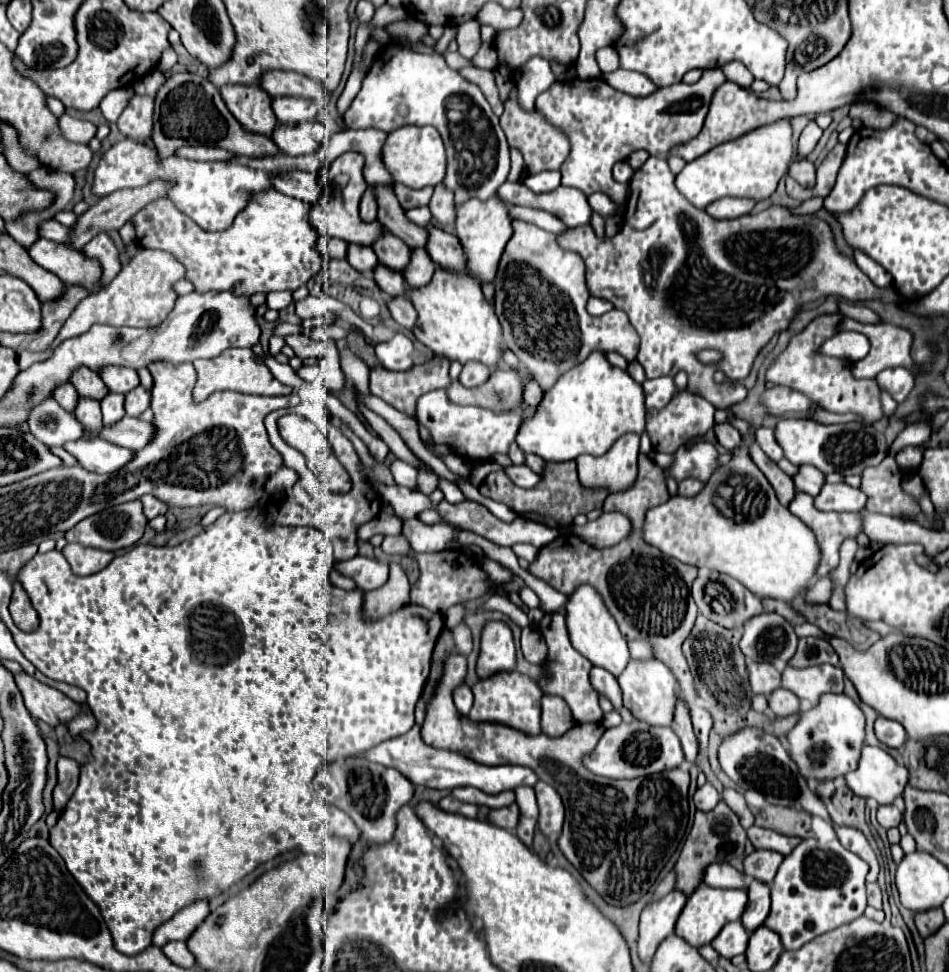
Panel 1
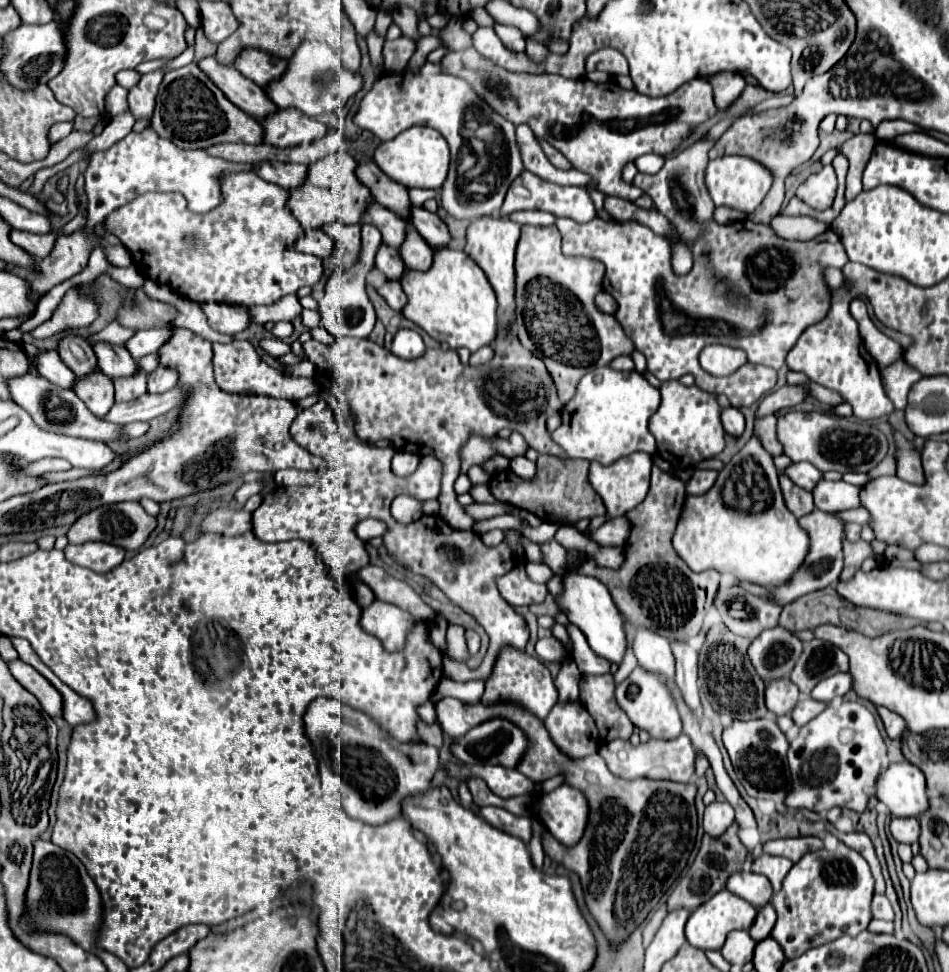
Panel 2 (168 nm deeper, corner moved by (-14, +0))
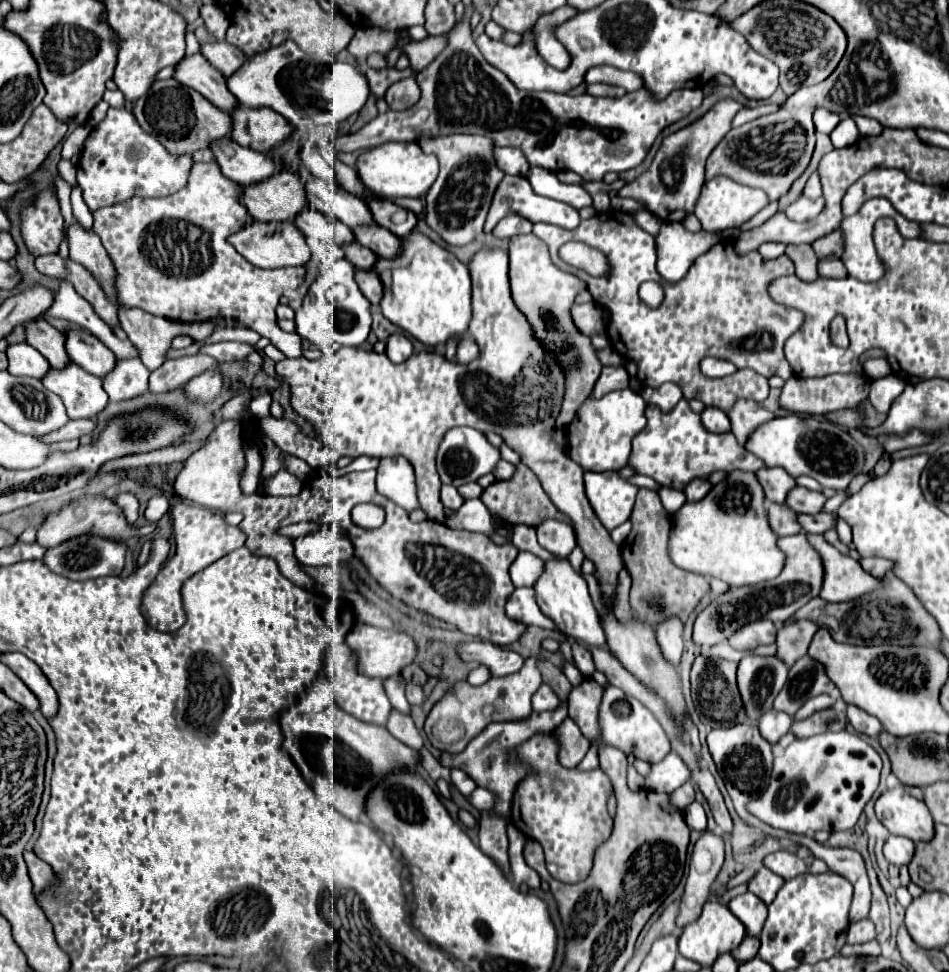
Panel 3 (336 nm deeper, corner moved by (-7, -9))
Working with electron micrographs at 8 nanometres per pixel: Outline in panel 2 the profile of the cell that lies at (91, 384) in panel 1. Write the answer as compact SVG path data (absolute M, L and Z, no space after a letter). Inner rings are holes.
M65 334L65 336L59 340L57 352L59 352L61 360L71 368L71 372L73 372L77 378L87 376L91 370L97 368L97 358L95 358L95 354L93 354L93 348L91 348L91 344L89 344L85 338L81 338L81 336Z

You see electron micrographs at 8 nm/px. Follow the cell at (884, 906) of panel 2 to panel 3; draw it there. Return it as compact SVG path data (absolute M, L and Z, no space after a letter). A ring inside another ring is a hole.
M868 917L852 923L848 929L848 943L866 943L872 941L874 937L876 937L876 927Z

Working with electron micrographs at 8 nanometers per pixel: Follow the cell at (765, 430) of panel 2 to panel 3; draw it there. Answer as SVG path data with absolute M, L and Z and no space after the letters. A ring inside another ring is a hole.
M740 399L732 411L728 413L730 421L732 421L732 433L736 435L738 443L744 445L752 431L756 431L756 427L760 427L762 423L770 421L774 417L772 411L766 411L764 407L760 407L758 403L752 403L752 401L744 401Z

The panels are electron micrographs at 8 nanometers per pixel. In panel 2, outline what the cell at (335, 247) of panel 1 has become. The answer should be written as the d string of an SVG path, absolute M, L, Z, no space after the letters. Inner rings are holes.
M305 230L301 238L297 238L291 246L297 252L305 252L305 254L313 254L319 258L327 258L333 254L333 240L323 234L323 230Z

